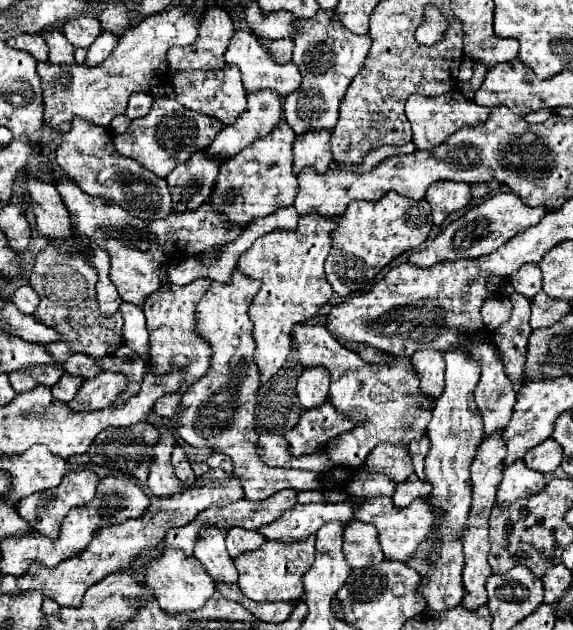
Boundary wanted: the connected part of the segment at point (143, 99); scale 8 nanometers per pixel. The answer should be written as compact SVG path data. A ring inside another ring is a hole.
M148 92L132 94L130 96L130 102L128 102L128 108L126 108L126 116L130 120L136 120L136 118L146 116L150 112L150 108L152 108L152 102L154 102L154 98Z

